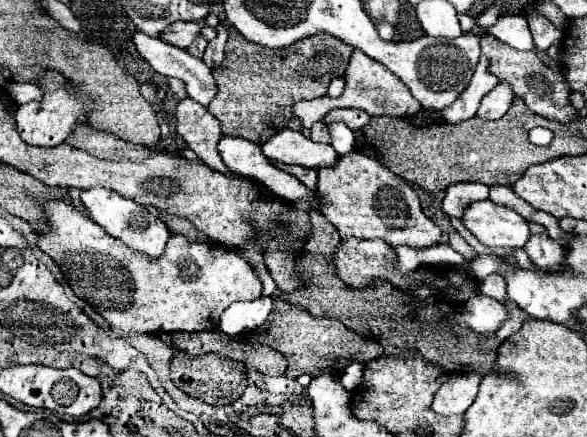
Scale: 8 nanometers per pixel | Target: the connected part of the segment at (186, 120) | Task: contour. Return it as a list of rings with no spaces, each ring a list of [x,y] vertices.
[[[186,98],[176,106],[176,132],[184,138],[190,150],[194,150],[198,158],[206,162],[212,170],[238,178],[236,172],[230,172],[222,164],[216,148],[218,140],[224,136],[220,122],[202,104]]]

